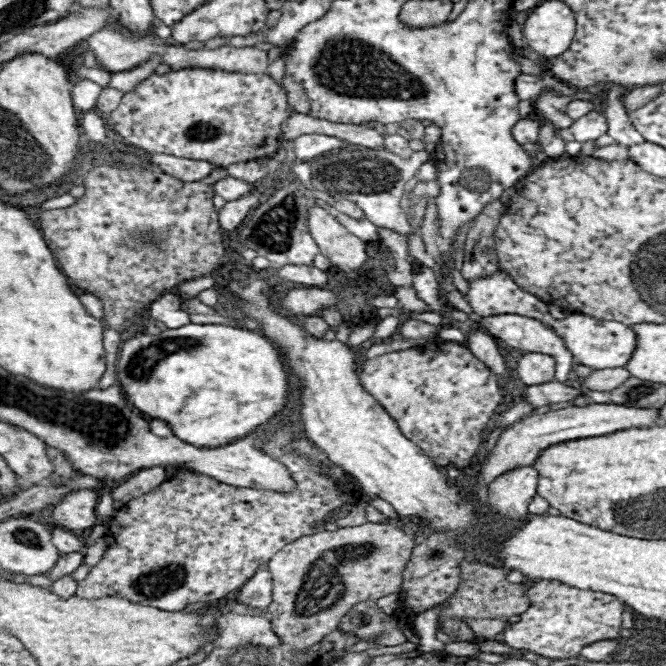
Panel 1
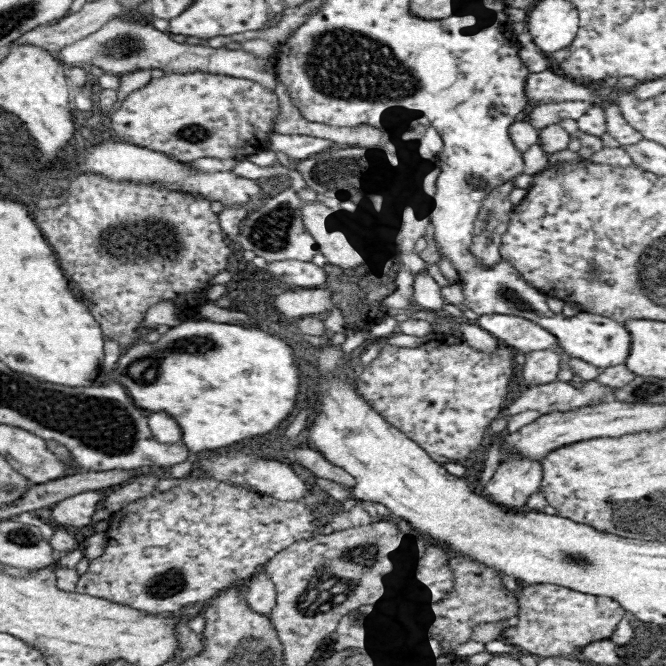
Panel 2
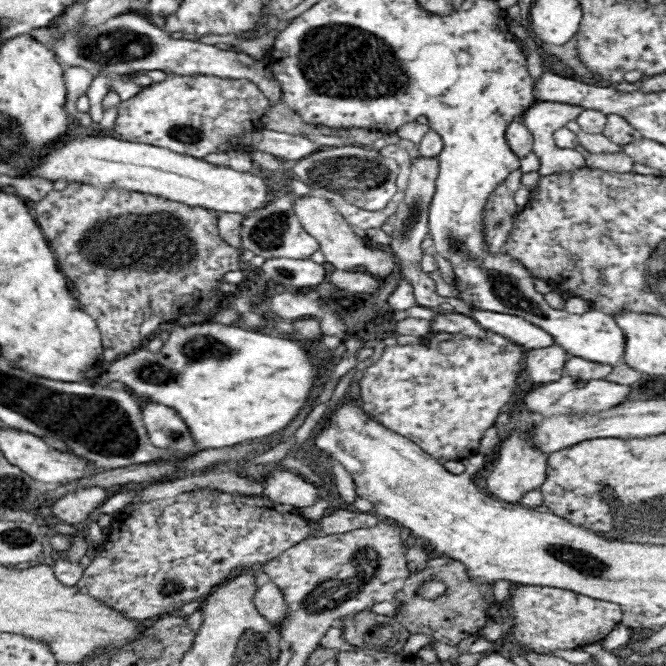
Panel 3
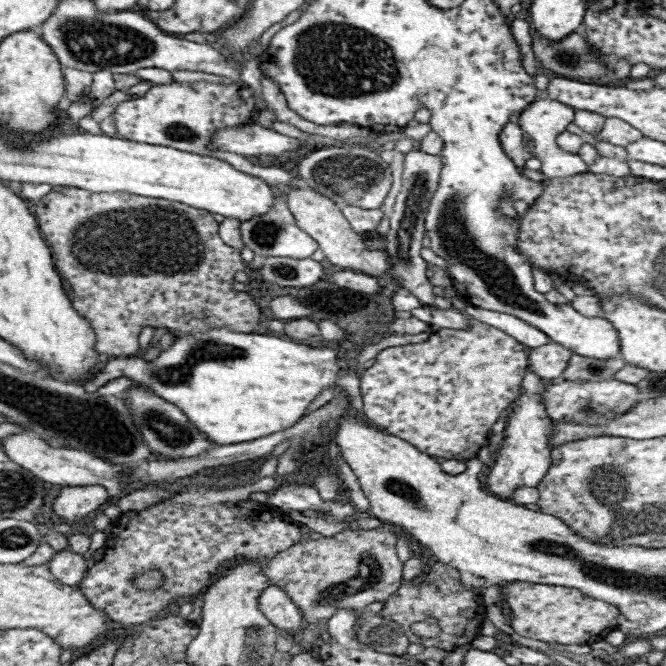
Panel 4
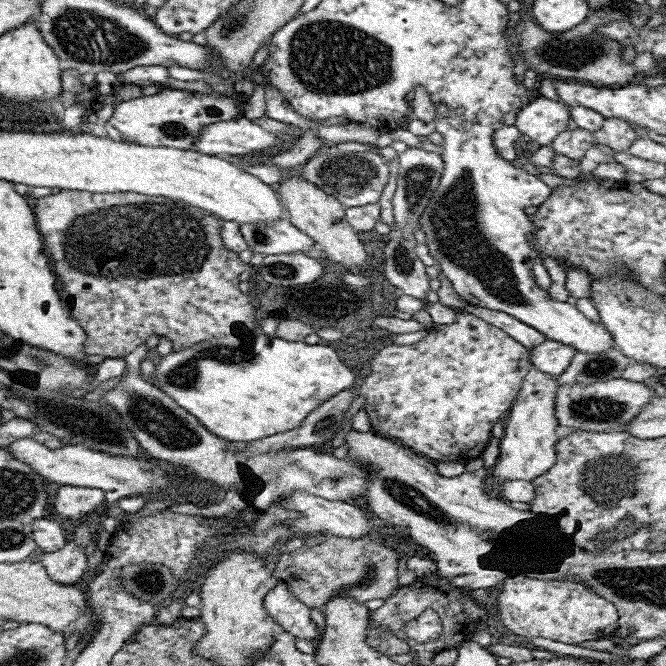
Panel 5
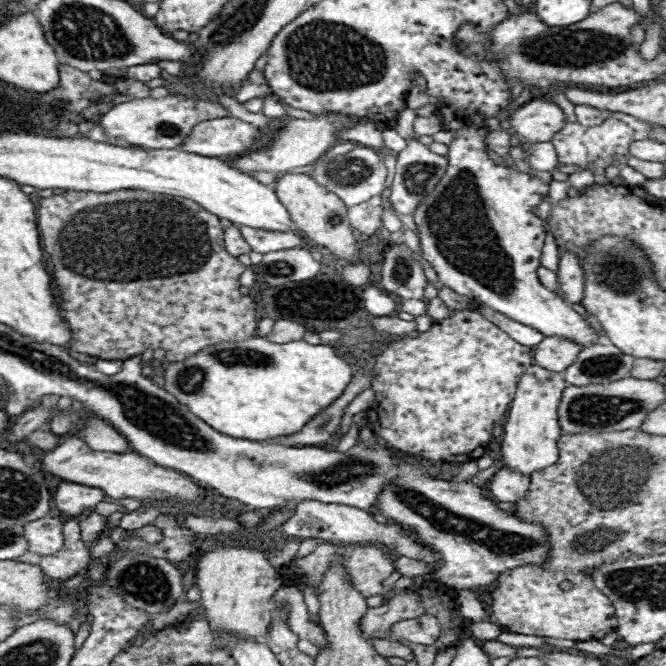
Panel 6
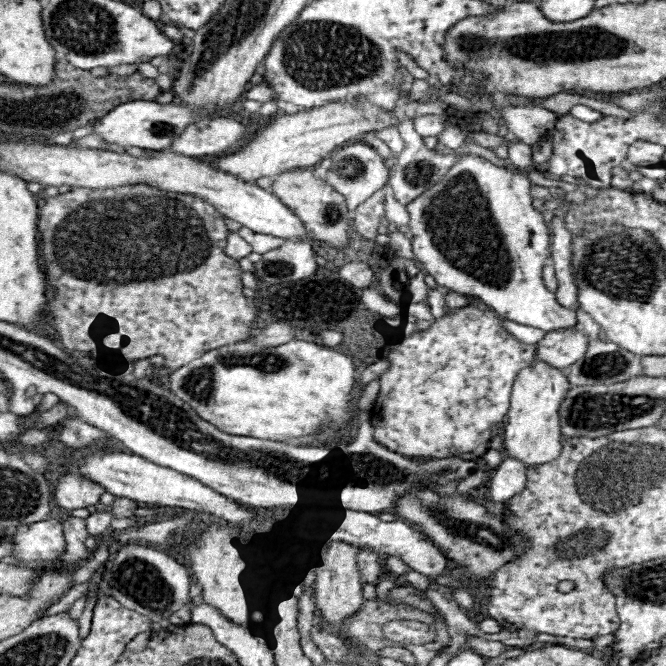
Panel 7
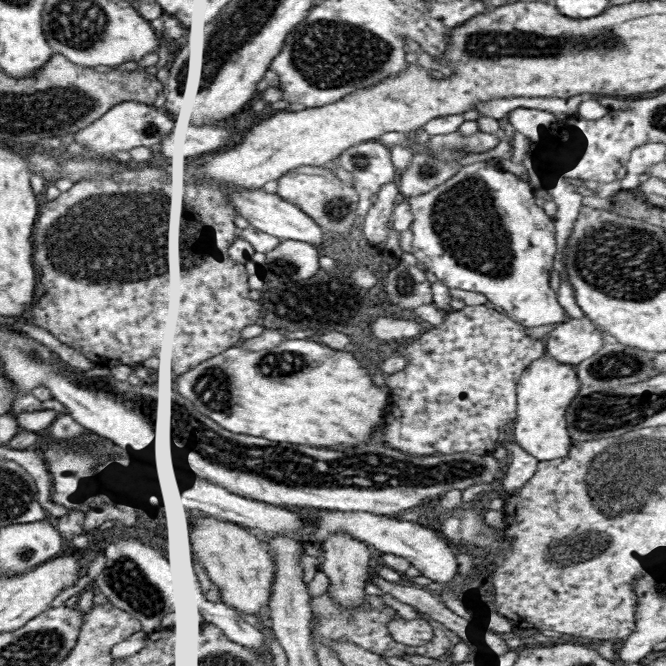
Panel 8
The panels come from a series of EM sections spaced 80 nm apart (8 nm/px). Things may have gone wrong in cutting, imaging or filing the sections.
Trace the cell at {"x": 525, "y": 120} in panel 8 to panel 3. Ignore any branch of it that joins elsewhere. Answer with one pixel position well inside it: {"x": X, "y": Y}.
{"x": 543, "y": 118}

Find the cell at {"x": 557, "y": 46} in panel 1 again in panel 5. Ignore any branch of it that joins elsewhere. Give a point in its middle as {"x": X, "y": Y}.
{"x": 558, "y": 7}

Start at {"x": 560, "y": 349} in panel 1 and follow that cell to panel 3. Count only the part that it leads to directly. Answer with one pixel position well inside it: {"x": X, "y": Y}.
{"x": 519, "y": 332}

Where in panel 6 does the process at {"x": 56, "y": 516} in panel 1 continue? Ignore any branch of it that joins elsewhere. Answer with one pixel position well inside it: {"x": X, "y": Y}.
{"x": 71, "y": 499}

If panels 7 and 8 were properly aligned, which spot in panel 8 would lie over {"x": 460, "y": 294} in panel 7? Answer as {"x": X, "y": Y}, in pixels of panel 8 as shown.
{"x": 464, "y": 294}

